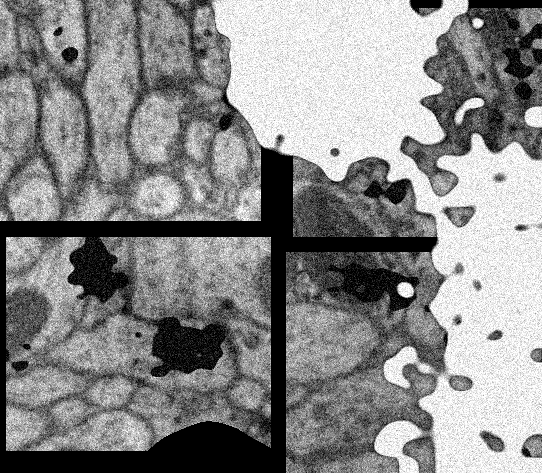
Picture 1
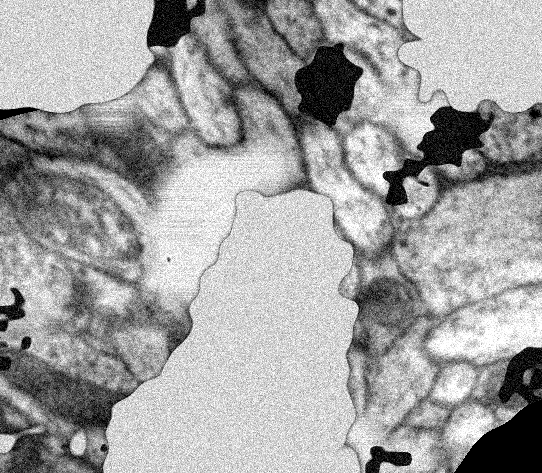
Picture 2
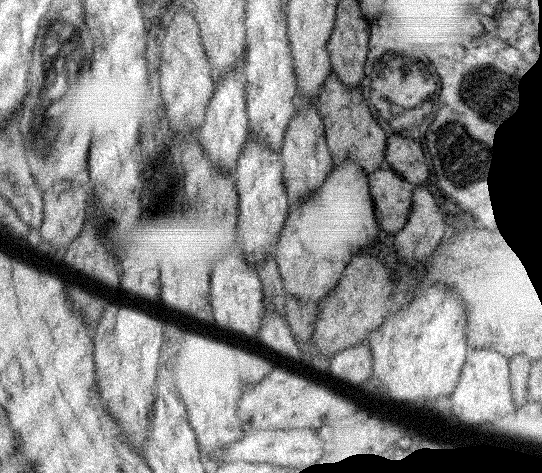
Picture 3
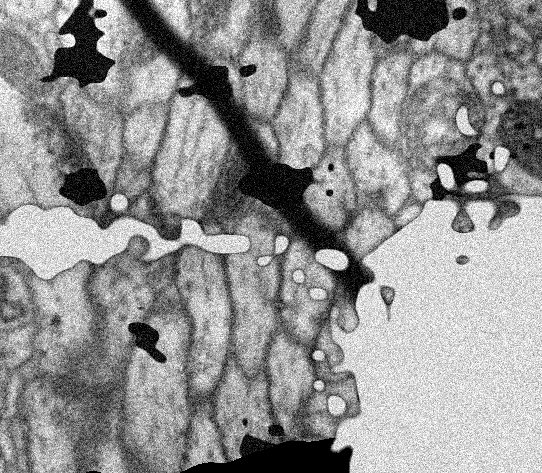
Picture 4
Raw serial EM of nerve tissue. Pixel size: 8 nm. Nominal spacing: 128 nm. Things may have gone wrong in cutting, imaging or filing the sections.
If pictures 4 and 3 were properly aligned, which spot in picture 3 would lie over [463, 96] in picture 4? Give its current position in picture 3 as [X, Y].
[420, 65]

